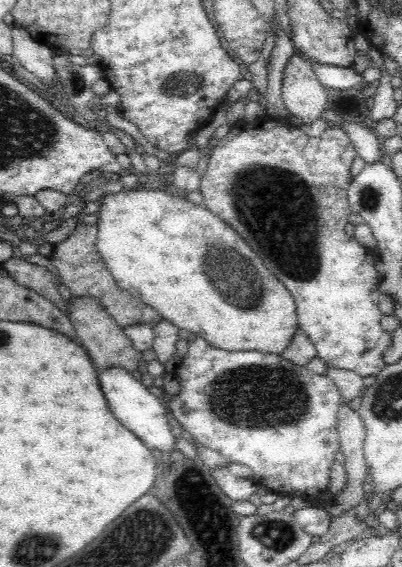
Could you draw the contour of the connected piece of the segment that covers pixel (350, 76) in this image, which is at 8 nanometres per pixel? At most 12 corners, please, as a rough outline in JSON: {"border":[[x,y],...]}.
{"border":[[305,55],[318,81],[325,88],[357,87],[367,93],[362,82],[352,68],[318,63]]}

